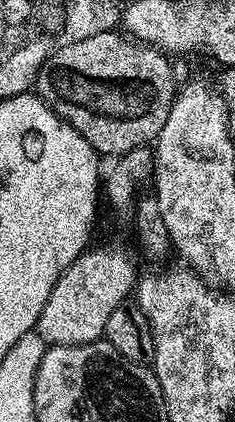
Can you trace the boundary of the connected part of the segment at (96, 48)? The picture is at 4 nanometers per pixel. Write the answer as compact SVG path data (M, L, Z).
M104 31L78 42L69 41L62 49L54 48L37 72L35 82L36 96L52 107L68 125L75 127L75 131L79 131L79 135L83 135L83 139L87 139L87 143L91 143L101 155L122 155L156 142L159 131L163 131L163 123L167 123L175 96L170 58L158 48L118 33Z

